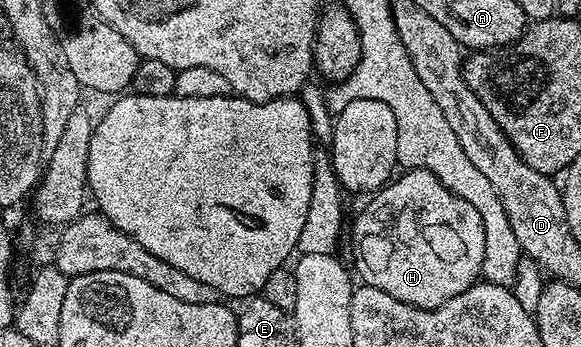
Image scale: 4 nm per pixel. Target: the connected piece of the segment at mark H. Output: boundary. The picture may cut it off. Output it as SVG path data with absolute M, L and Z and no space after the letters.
M404 169L402 173L403 175L400 178L393 179L384 190L377 191L364 204L363 211L356 216L355 227L351 230L351 246L355 249L355 266L353 265L353 270L358 277L359 274L363 277L360 279L366 285L381 288L381 292L389 292L389 296L393 296L393 300L401 300L405 304L413 304L417 308L432 310L438 306L444 306L446 302L453 300L453 296L461 296L461 292L465 292L469 287L480 281L483 257L485 256L485 226L481 216L473 208L473 204L469 204L467 200L461 200L461 196L457 196L452 190L445 188L445 184L441 184L441 180L437 180L437 176L433 176L433 172Z

